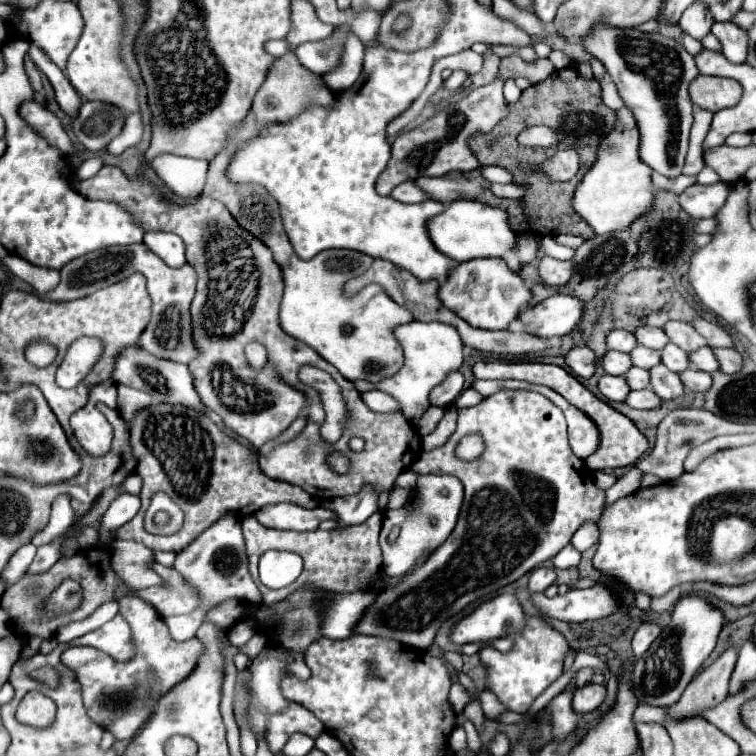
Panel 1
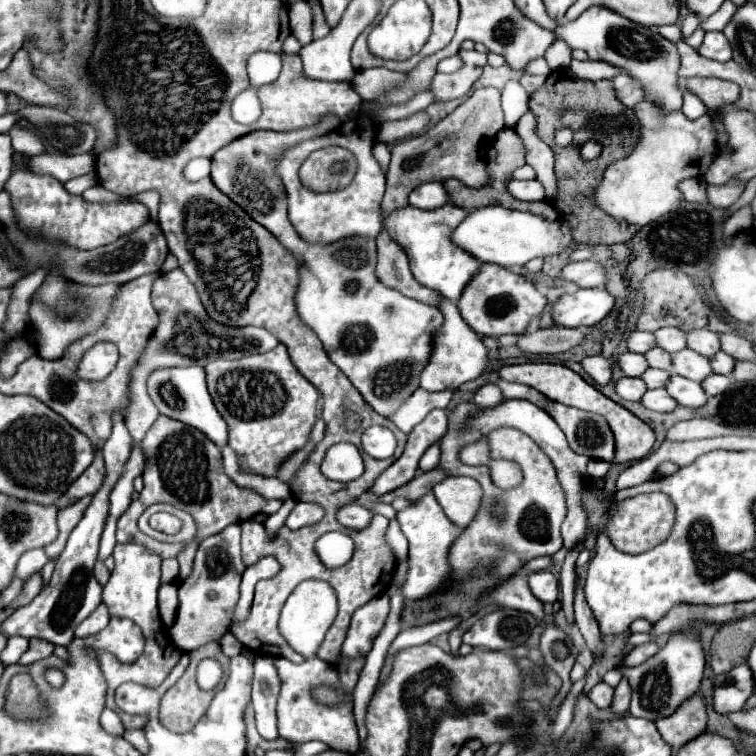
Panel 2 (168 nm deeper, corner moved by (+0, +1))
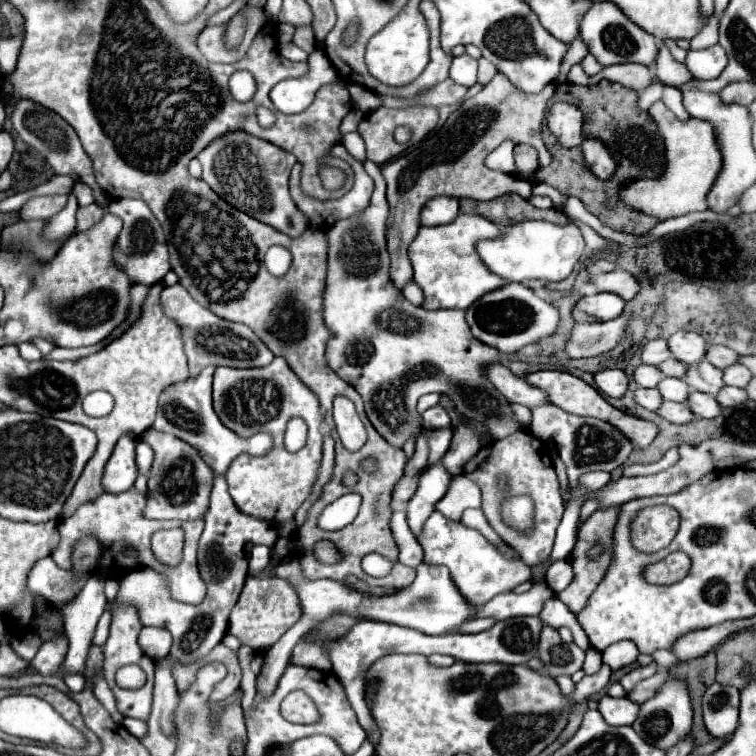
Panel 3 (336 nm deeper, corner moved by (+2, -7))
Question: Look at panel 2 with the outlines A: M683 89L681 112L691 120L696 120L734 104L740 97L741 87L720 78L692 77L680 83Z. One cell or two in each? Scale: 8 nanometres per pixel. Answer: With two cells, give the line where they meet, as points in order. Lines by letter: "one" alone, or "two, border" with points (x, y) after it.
A: two, border (683, 81), (683, 84), (702, 102), (709, 113)

